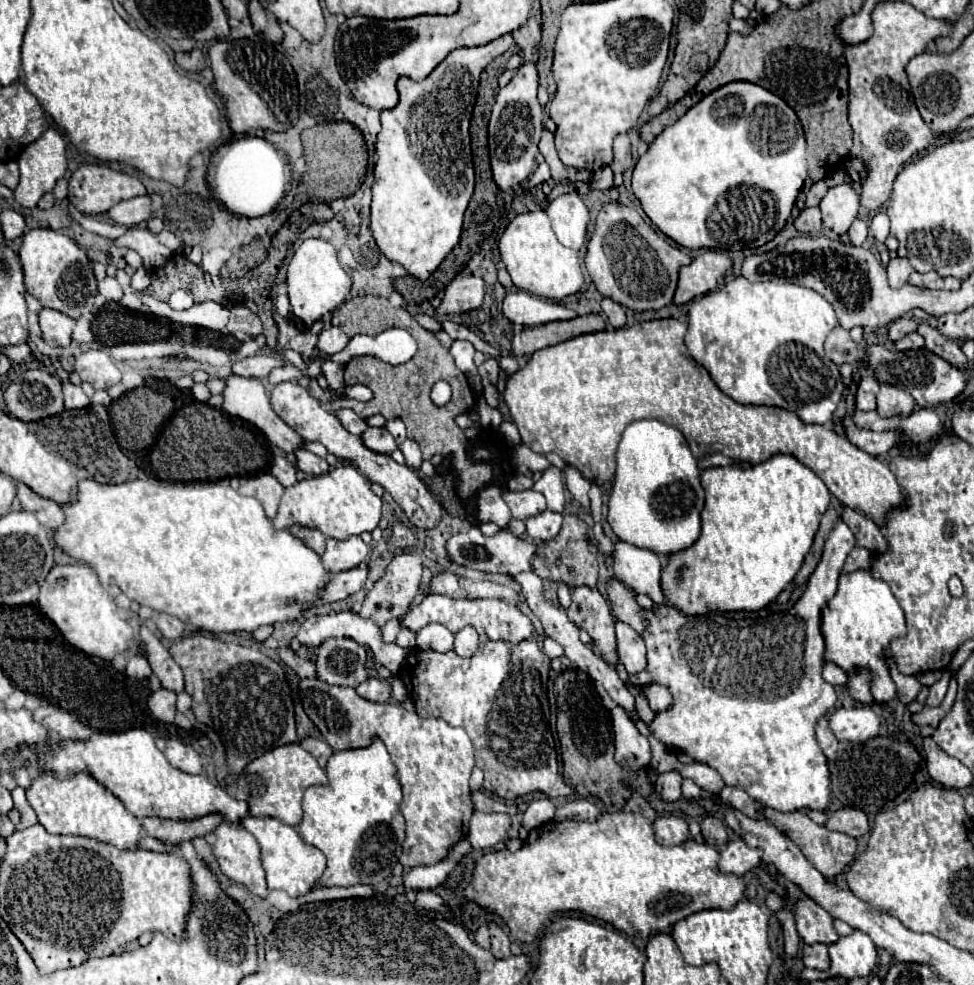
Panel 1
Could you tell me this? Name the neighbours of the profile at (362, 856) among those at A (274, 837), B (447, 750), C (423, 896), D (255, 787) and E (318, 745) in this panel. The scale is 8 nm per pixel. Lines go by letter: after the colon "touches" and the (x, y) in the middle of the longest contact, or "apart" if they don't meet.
A: touches (317, 849)
B: touches (395, 777)
C: apart
D: touches (305, 790)
E: touches (329, 758)

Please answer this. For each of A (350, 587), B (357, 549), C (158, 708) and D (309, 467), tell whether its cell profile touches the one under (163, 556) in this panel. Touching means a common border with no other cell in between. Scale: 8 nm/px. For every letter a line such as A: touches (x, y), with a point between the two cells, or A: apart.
A: touches (325, 587)
B: touches (325, 566)
C: apart
D: apart

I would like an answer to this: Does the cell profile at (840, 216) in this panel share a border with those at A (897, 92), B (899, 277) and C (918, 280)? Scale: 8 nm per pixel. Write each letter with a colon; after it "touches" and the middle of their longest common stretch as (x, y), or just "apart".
A: touches (860, 202)
B: apart
C: apart

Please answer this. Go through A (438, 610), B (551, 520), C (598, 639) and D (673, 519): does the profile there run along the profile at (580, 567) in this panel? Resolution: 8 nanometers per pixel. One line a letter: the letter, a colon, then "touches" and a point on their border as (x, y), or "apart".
A: apart
B: touches (557, 532)
C: touches (584, 585)
D: apart

